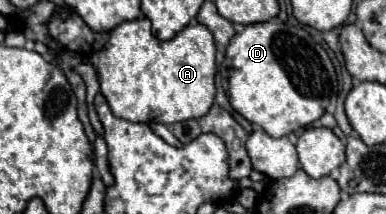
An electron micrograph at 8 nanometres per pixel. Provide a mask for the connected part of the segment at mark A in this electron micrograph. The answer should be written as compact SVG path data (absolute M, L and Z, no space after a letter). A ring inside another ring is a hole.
M138 18L130 22L118 24L112 32L104 48L98 52L98 66L96 66L100 92L108 100L108 106L114 116L130 120L130 122L162 122L162 124L176 124L192 118L204 116L216 96L216 46L212 32L202 24L188 24L180 34L172 40L162 42L150 32L150 20Z

